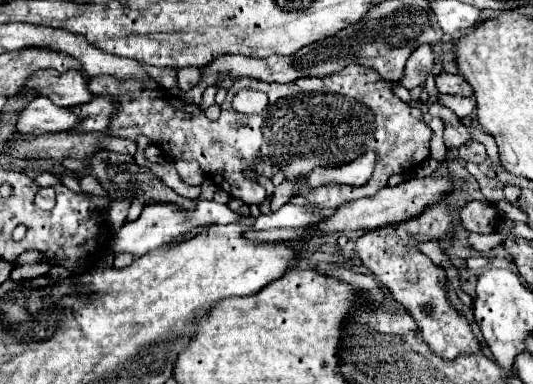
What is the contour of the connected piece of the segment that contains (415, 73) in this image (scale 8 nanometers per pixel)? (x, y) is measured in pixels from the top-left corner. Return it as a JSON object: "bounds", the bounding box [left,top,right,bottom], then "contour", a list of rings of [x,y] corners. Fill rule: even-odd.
{"bounds":[398,45,436,89],"contour":[[[420,45],[412,55],[410,59],[406,61],[406,67],[404,67],[404,75],[402,75],[402,81],[398,81],[402,87],[406,89],[414,89],[414,87],[422,87],[428,73],[432,71],[434,67],[434,61],[436,61],[436,55],[432,51],[430,45]]]}

